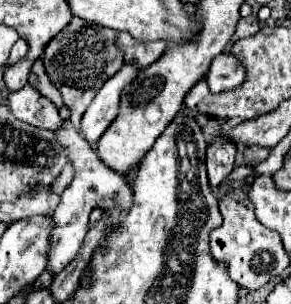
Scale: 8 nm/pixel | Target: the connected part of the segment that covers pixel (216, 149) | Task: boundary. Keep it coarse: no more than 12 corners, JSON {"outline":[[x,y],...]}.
{"outline":[[219,136],[207,148],[207,174],[217,188],[235,168],[235,146]]}

